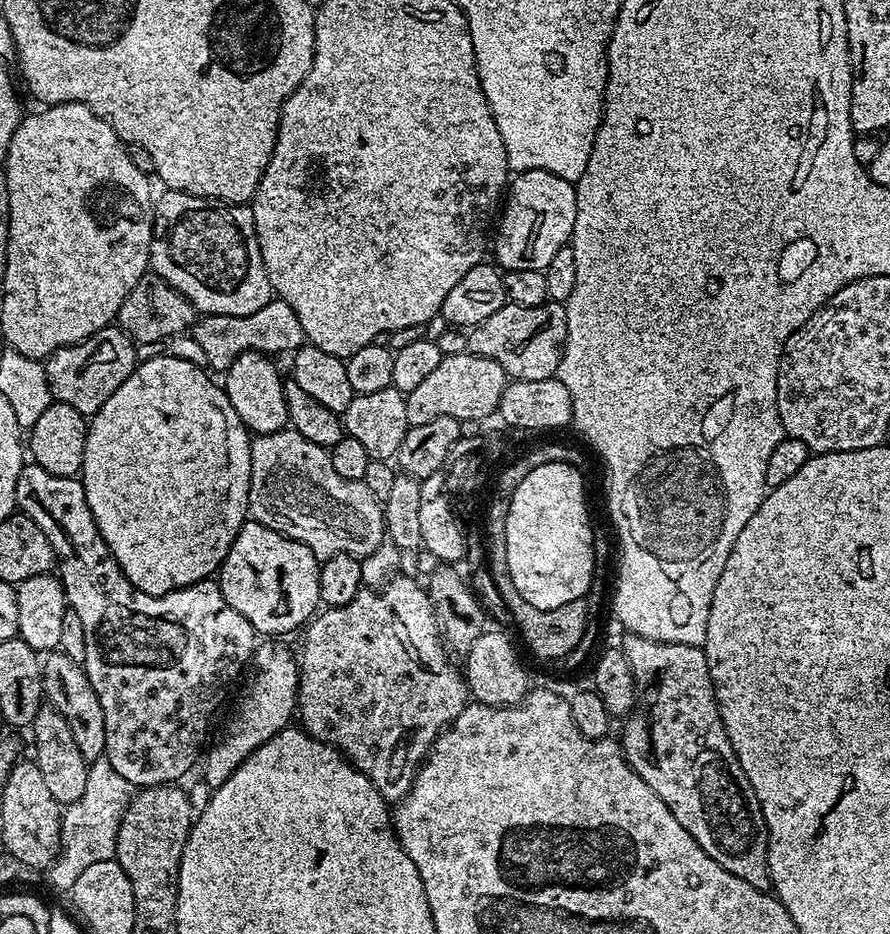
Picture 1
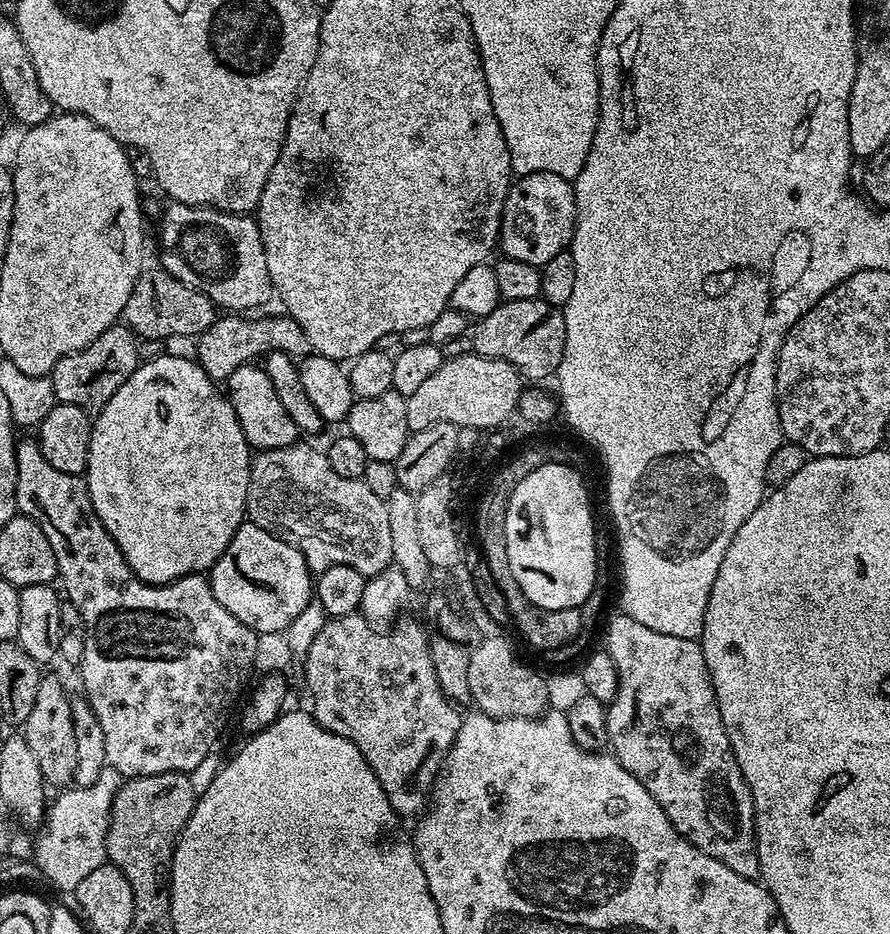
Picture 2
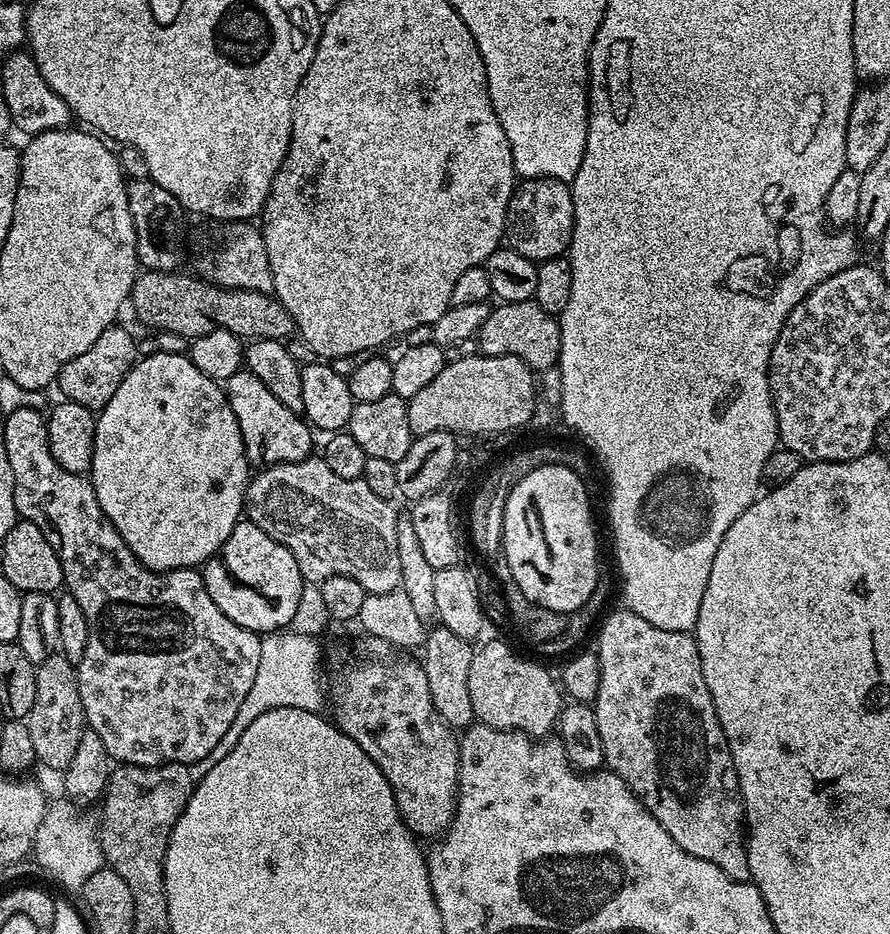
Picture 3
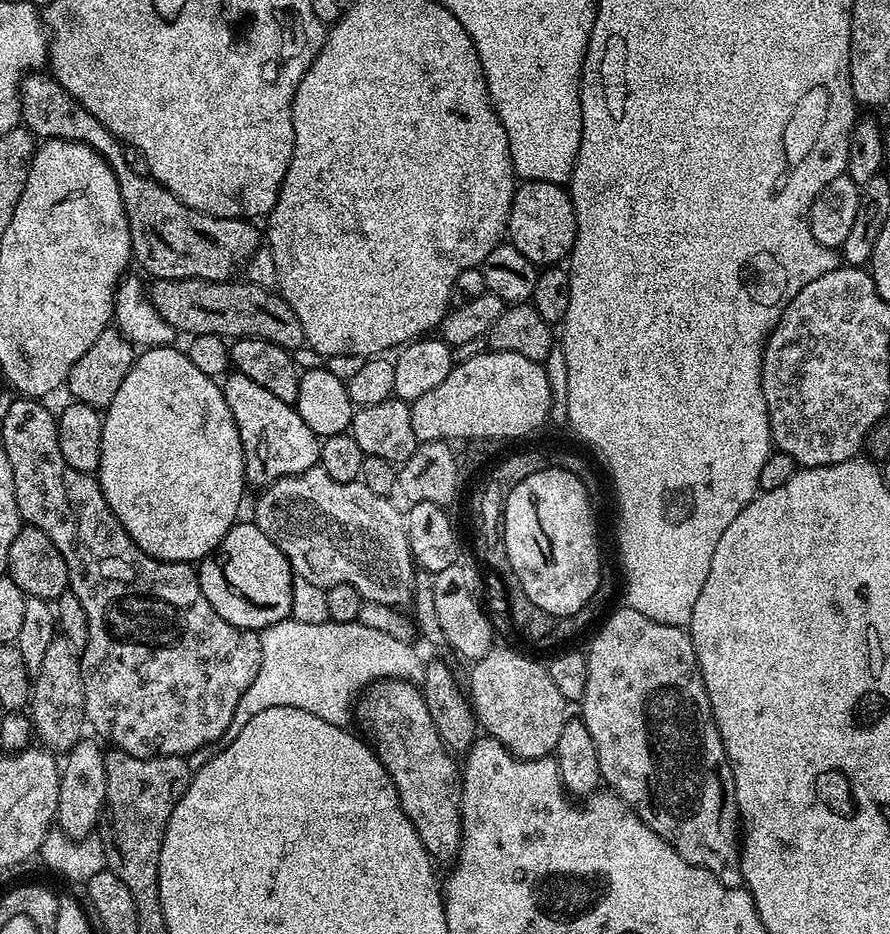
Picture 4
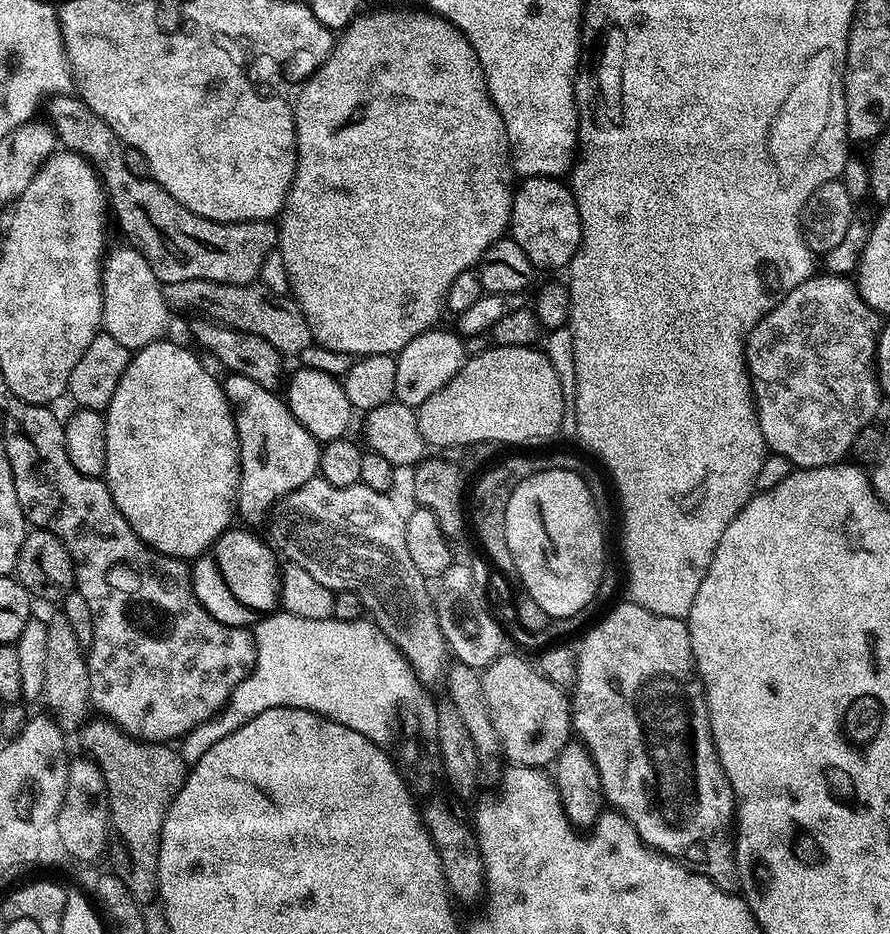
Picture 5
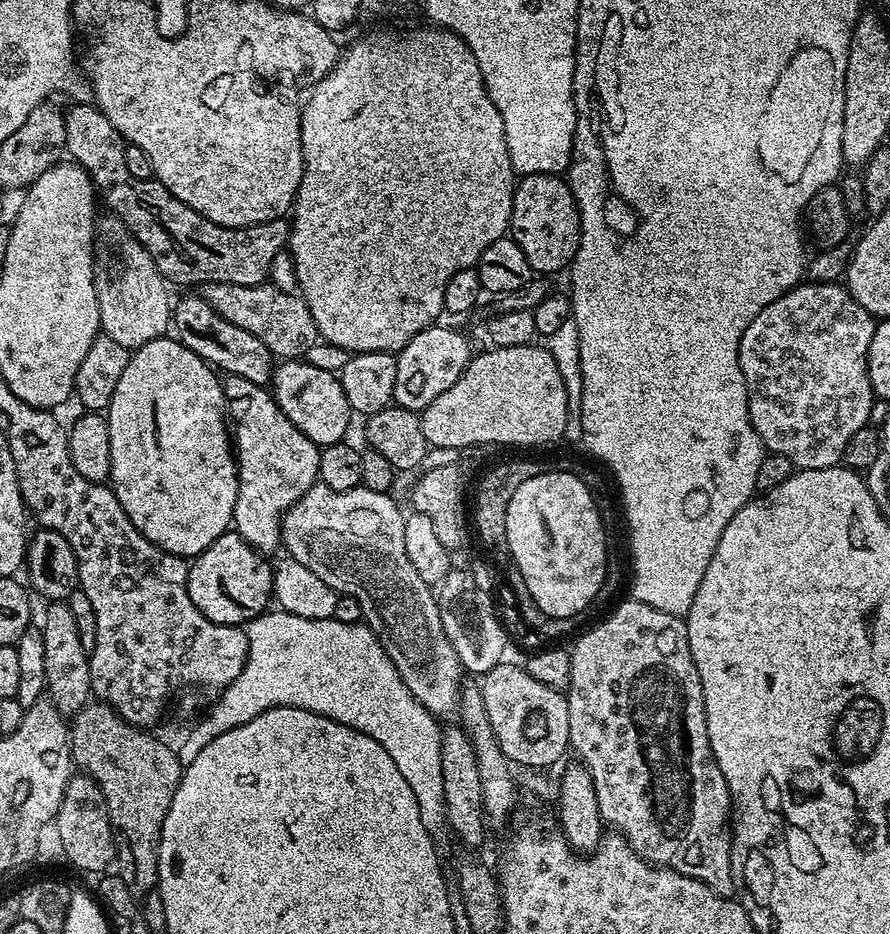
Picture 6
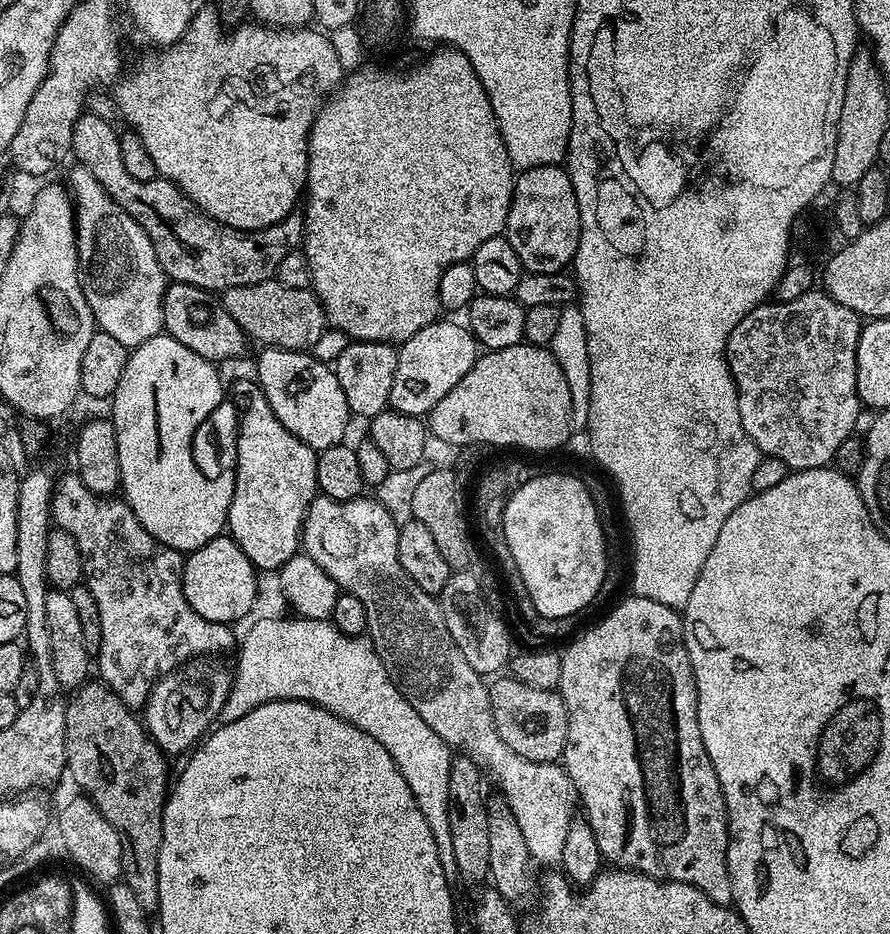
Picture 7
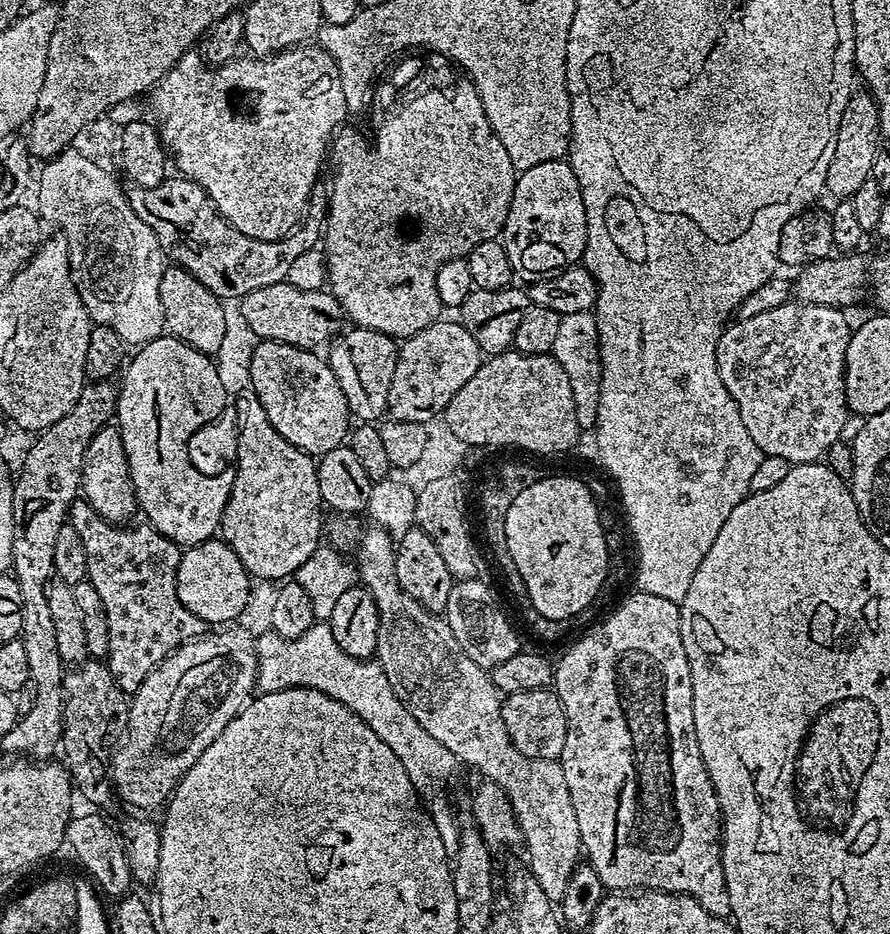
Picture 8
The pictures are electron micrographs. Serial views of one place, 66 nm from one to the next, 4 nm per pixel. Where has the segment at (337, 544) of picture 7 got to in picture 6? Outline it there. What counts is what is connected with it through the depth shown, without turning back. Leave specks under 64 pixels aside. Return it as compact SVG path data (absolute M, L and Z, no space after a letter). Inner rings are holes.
M319 482L298 498L294 506L286 509L280 518L282 548L289 557L296 559L341 596L353 596L360 601L363 623L380 637L393 653L401 652L408 663L400 668L400 677L412 696L427 712L443 718L457 711L462 687L460 659L442 630L442 618L438 614L435 591L414 570L410 558L406 558L405 513L400 512L393 497L387 492L375 492L366 487L351 488L345 492L330 490Z

